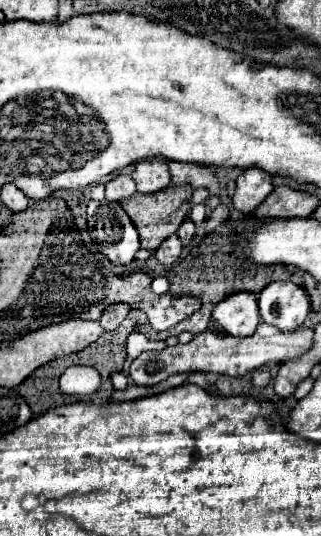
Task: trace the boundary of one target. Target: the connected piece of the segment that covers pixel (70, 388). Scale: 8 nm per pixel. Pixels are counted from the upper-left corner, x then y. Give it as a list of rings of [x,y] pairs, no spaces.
[[[71,366],[63,372],[59,386],[63,394],[75,394],[75,396],[85,396],[93,394],[101,384],[101,378],[97,370],[89,366]]]

